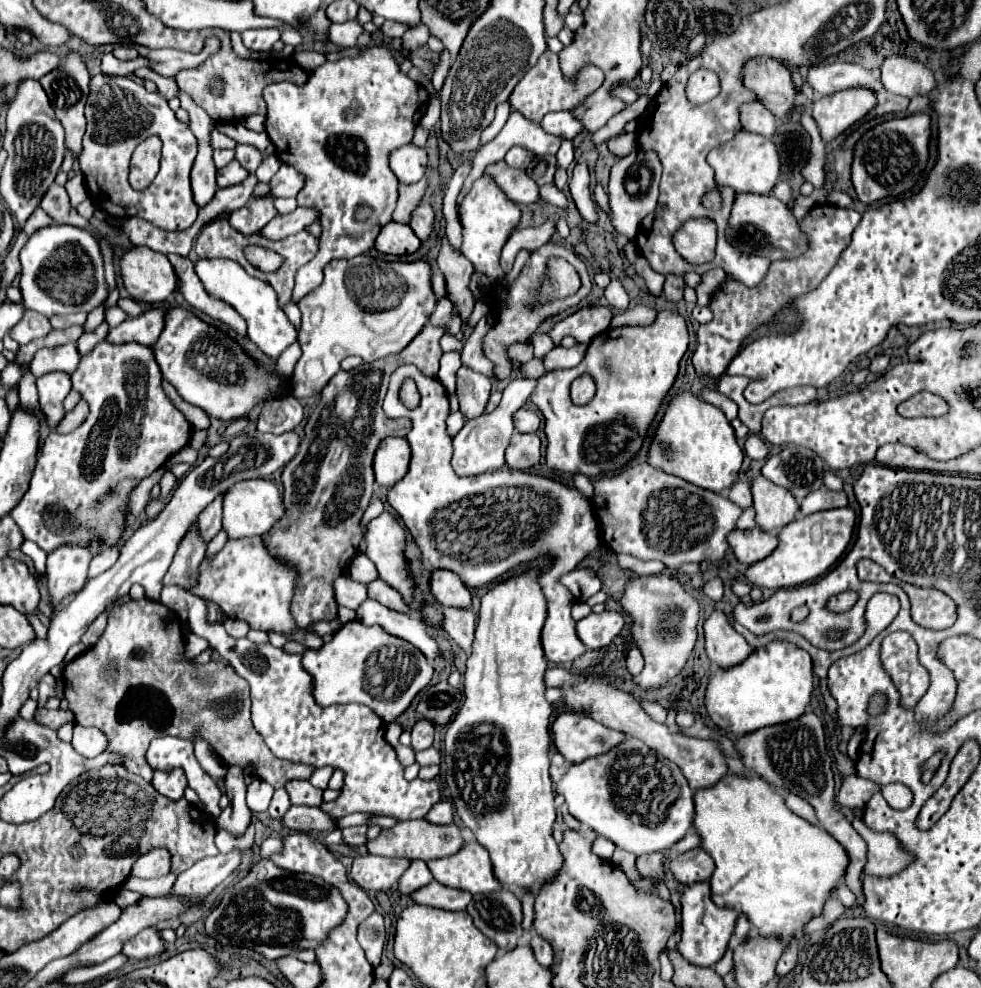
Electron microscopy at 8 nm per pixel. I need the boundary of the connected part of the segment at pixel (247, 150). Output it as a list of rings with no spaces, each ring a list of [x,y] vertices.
[[[237,145],[235,147],[235,159],[249,171],[249,175],[255,175],[255,169],[261,165],[263,155],[251,145]]]

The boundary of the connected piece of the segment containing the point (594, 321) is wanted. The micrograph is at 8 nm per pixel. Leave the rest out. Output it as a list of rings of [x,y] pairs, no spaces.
[[[583,307],[567,319],[555,323],[553,329],[547,331],[547,335],[553,339],[555,347],[561,345],[561,339],[565,335],[573,335],[579,343],[591,343],[593,337],[609,329],[611,319],[613,311],[609,307]]]

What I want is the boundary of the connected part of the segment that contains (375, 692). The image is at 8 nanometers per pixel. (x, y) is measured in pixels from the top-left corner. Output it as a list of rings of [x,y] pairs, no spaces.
[[[359,621],[341,625],[329,643],[321,649],[303,651],[303,669],[311,675],[313,697],[321,707],[333,703],[363,703],[371,707],[385,723],[397,721],[411,705],[415,695],[429,685],[433,667],[429,661],[401,637],[389,635],[379,625],[367,627]]]

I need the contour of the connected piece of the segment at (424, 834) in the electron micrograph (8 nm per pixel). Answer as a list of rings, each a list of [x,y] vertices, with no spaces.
[[[427,819],[419,821],[399,821],[391,829],[383,829],[375,839],[367,841],[367,851],[371,855],[381,857],[407,857],[407,859],[441,859],[455,855],[465,845],[465,839],[461,837],[461,829],[457,825],[431,825]]]

